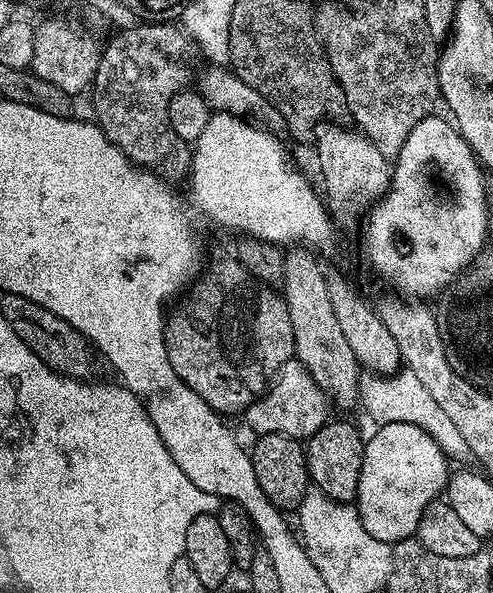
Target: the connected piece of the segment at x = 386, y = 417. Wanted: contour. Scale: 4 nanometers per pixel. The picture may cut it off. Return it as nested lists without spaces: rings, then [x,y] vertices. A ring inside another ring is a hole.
[[[402,368],[391,375],[378,375],[374,372],[363,373],[359,377],[359,401],[362,408],[377,425],[384,423],[412,423],[436,438],[438,445],[448,454],[459,447],[460,439],[451,430],[451,421],[444,415],[440,404],[428,393],[428,388],[417,379],[411,370]]]

